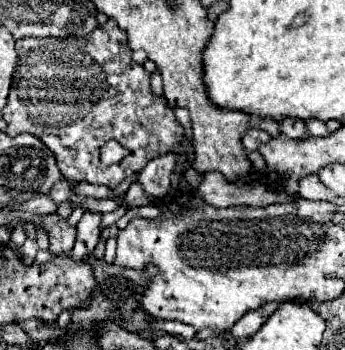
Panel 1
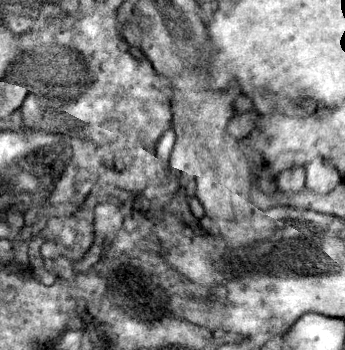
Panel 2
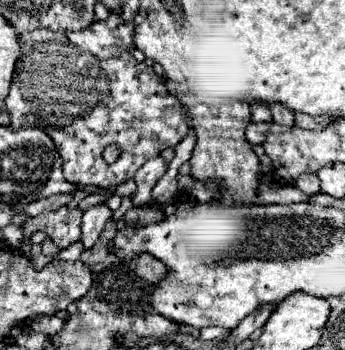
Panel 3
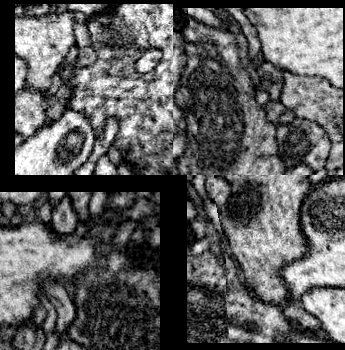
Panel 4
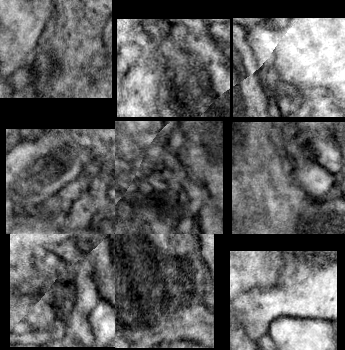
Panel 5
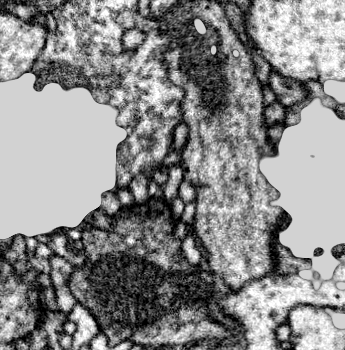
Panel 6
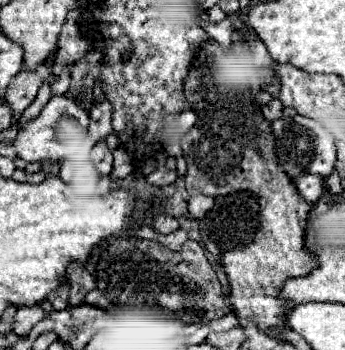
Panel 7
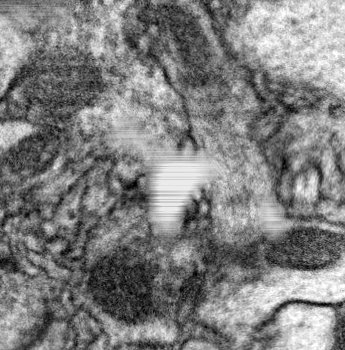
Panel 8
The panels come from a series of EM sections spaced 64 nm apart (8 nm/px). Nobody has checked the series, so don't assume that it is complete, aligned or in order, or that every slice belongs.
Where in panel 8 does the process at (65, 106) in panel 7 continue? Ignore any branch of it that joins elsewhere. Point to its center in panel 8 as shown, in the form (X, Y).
(5, 158)

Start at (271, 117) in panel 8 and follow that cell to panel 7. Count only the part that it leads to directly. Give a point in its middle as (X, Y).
(273, 110)

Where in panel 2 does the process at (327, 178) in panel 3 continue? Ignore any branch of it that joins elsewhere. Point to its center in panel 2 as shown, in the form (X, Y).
(319, 176)

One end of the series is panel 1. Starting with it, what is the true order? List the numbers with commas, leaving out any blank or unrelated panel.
1, 3, 2, 8, 6, 5, 4, 7

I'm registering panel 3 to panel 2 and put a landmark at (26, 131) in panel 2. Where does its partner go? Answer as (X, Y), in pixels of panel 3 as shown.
(15, 123)

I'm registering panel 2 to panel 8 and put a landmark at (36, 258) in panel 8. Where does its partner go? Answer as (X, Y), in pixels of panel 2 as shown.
(53, 266)

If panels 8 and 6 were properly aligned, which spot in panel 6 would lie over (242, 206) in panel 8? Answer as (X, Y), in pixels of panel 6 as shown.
(232, 197)

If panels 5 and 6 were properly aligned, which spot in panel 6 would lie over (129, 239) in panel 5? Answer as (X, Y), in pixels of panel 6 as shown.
(129, 260)

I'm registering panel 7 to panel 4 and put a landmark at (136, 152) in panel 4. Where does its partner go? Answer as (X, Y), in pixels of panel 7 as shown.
(129, 146)

